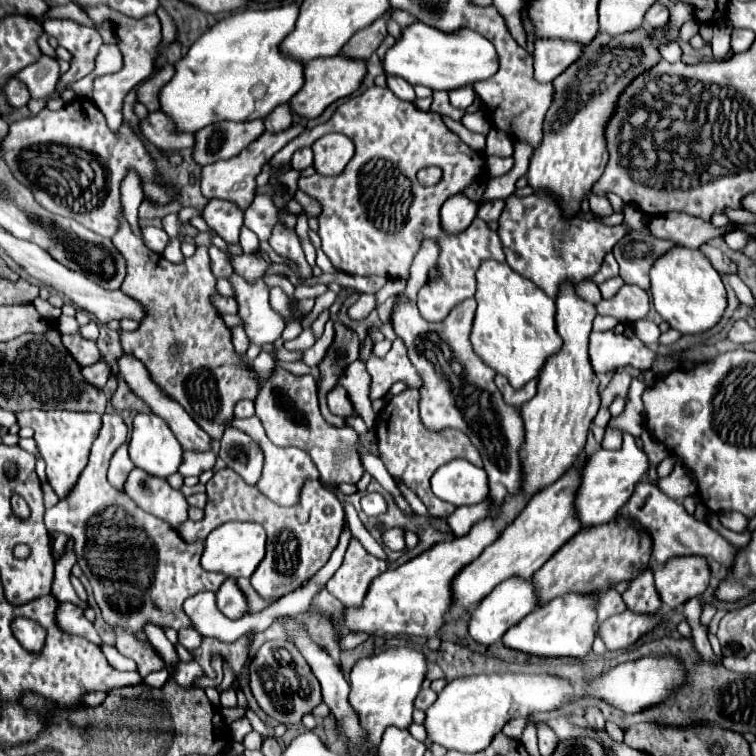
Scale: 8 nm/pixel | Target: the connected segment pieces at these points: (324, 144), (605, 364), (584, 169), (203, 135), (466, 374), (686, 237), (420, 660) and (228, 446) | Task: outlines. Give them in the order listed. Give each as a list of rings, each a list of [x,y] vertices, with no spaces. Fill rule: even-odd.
[[[325,134],[313,144],[315,170],[323,176],[337,176],[345,170],[347,162],[355,154],[355,144],[341,134]]]
[[[619,324],[609,332],[591,332],[589,360],[595,374],[633,366],[641,372],[651,370],[655,352],[643,346],[629,324]]]
[[[645,26],[617,36],[599,32],[583,46],[583,54],[551,82],[553,102],[547,110],[543,140],[533,152],[527,180],[535,190],[553,190],[567,218],[579,210],[581,198],[601,178],[607,166],[605,128],[615,114],[619,96],[639,74],[653,68],[659,60],[657,44]]]
[[[223,120],[211,126],[205,126],[197,134],[197,144],[193,148],[193,158],[205,166],[217,160],[229,160],[247,148],[265,132],[261,120],[251,122],[231,122]]]
[[[475,298],[471,300],[463,300],[461,304],[457,304],[451,314],[441,320],[441,322],[427,322],[421,314],[417,304],[413,302],[405,302],[405,300],[397,300],[395,312],[391,316],[391,324],[395,334],[407,344],[409,350],[409,360],[413,362],[413,366],[419,370],[421,378],[423,378],[423,386],[421,386],[421,420],[429,430],[441,430],[441,428],[457,428],[463,430],[471,442],[477,446],[477,450],[481,452],[483,464],[485,464],[485,472],[489,476],[489,498],[493,502],[491,512],[495,514],[499,510],[499,506],[503,504],[503,498],[509,494],[517,494],[519,486],[521,486],[521,462],[519,462],[519,446],[523,444],[523,422],[519,418],[519,408],[507,406],[503,402],[503,396],[499,394],[493,376],[495,372],[489,366],[483,366],[483,362],[479,362],[479,358],[475,358],[475,352],[471,350],[471,342],[469,342],[469,332],[471,332],[471,324],[473,324],[473,314],[475,314]]]
[[[667,212],[661,216],[653,216],[649,224],[649,232],[657,238],[673,240],[675,244],[687,246],[687,248],[701,248],[705,242],[719,238],[727,232],[733,232],[737,224],[715,228],[709,220],[693,218],[689,214],[681,212]]]
[[[387,648],[381,654],[373,654],[369,658],[361,658],[349,676],[351,694],[349,704],[359,712],[361,726],[369,732],[369,750],[371,754],[377,752],[379,738],[383,736],[387,726],[407,728],[413,722],[413,702],[421,692],[421,684],[427,672],[425,654],[407,648]]]
[[[227,428],[221,438],[221,460],[233,468],[247,484],[257,484],[263,470],[263,452],[259,444],[237,428]]]

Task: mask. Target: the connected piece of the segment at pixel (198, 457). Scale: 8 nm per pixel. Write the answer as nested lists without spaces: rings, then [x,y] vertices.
[[[185,452],[183,462],[179,466],[181,476],[199,476],[205,470],[211,470],[215,466],[217,456],[213,452],[209,454],[195,454],[195,452]]]

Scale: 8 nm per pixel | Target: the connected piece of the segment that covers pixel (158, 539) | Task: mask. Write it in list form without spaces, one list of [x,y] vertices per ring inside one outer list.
[[[103,414],[103,426],[101,426],[97,440],[93,442],[89,464],[81,472],[81,476],[79,476],[77,484],[73,486],[73,490],[69,492],[69,496],[63,498],[59,504],[46,509],[44,524],[49,532],[63,532],[73,538],[75,552],[77,552],[77,564],[81,566],[83,574],[91,580],[93,594],[95,594],[95,600],[103,612],[105,622],[111,624],[117,632],[115,648],[123,656],[135,660],[139,674],[145,678],[147,674],[165,668],[165,664],[159,658],[159,654],[153,650],[153,646],[141,644],[135,638],[135,632],[143,630],[143,624],[147,624],[147,622],[163,624],[173,630],[181,630],[183,626],[191,626],[189,616],[183,612],[183,602],[189,596],[195,596],[197,592],[203,592],[203,590],[217,592],[219,586],[227,580],[227,576],[225,574],[211,574],[201,568],[199,558],[203,554],[203,540],[187,544],[171,526],[167,526],[167,522],[139,510],[139,506],[135,506],[135,502],[131,502],[131,498],[127,498],[125,492],[113,488],[107,482],[109,460],[111,460],[113,452],[125,440],[127,440],[127,426],[125,426],[123,418],[119,414]]]

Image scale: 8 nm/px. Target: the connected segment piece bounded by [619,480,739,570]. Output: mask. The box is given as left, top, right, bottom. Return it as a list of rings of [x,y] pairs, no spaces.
[[[647,480],[639,482],[639,488],[635,488],[633,498],[619,512],[619,516],[623,516],[623,514],[627,514],[627,518],[639,520],[643,526],[647,526],[647,530],[651,530],[653,560],[657,564],[665,564],[669,558],[675,558],[675,556],[701,556],[701,558],[707,558],[707,560],[711,558],[711,560],[719,562],[723,568],[727,568],[727,570],[731,570],[733,564],[735,564],[735,556],[737,556],[739,548],[735,548],[733,544],[729,544],[709,524],[697,522],[693,516],[689,516],[685,512],[685,508],[683,508],[681,502],[665,496],[657,486],[653,486]]]

